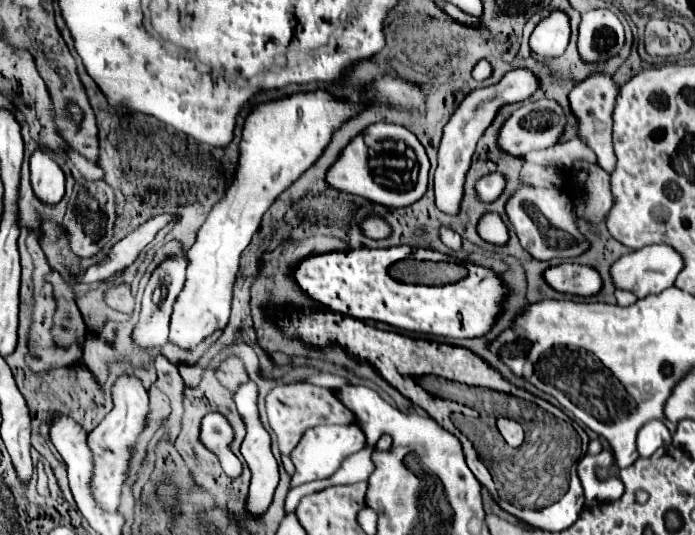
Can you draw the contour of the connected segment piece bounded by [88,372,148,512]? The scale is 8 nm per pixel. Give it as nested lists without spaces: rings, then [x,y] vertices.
[[[124,372],[112,386],[112,412],[88,434],[88,448],[92,452],[92,480],[90,488],[104,512],[114,512],[120,502],[120,488],[126,482],[130,450],[136,444],[138,434],[144,428],[144,416],[148,414],[148,392],[142,380],[134,372]]]

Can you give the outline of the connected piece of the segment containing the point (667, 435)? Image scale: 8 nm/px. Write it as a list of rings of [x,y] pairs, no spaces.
[[[648,422],[640,428],[636,446],[640,456],[652,456],[660,447],[667,447],[671,444],[672,435],[662,422]]]

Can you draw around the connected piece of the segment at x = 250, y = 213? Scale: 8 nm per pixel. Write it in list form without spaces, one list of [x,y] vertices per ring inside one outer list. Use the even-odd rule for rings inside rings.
[[[384,76],[368,82],[366,90],[360,90],[352,98],[338,98],[326,88],[316,88],[312,92],[298,92],[252,106],[244,120],[242,140],[238,144],[240,156],[232,180],[228,182],[222,198],[212,206],[206,222],[196,234],[194,246],[188,250],[190,264],[186,284],[176,298],[170,320],[170,340],[174,344],[191,350],[207,336],[226,327],[230,320],[232,290],[240,270],[240,254],[258,230],[262,214],[294,180],[300,178],[300,174],[312,166],[312,162],[320,158],[332,136],[374,102],[406,112],[420,112],[426,98],[424,88],[412,80]]]

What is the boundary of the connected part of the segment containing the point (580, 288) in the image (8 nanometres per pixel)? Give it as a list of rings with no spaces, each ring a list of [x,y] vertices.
[[[564,262],[560,266],[548,268],[544,272],[546,282],[564,294],[576,294],[576,296],[592,296],[602,290],[602,278],[592,266],[580,266]]]

